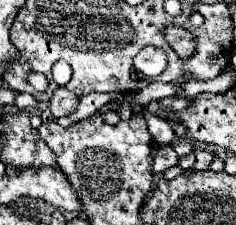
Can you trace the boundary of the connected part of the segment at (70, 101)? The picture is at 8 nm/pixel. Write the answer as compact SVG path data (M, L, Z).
M58 88L58 90L52 94L52 98L50 98L48 104L50 104L52 116L54 116L54 118L62 118L62 116L74 114L76 108L78 108L78 102L80 102L80 98L78 98L74 92L70 92L70 90L66 90L66 88Z

